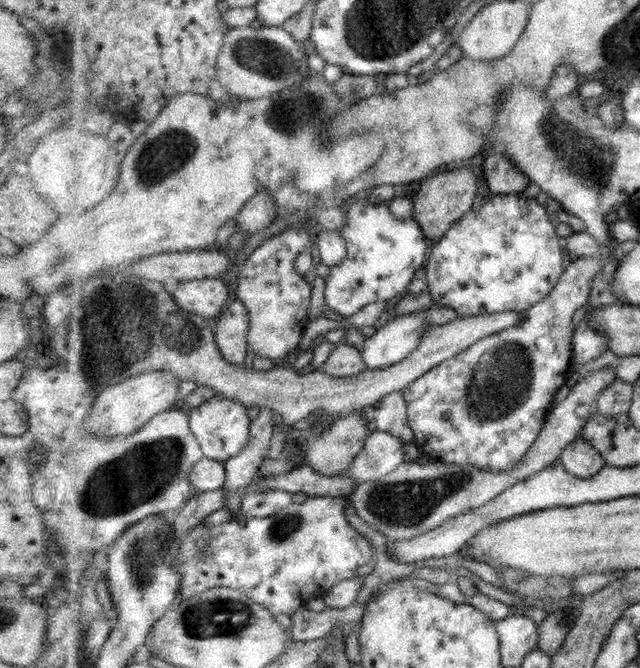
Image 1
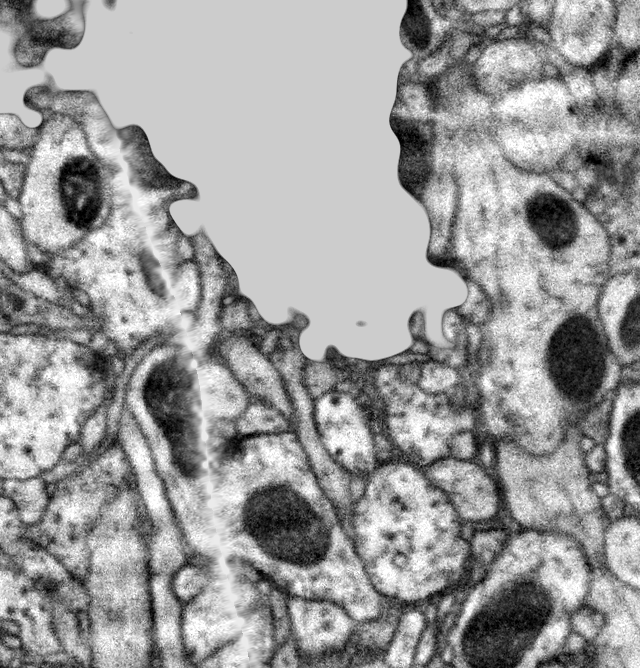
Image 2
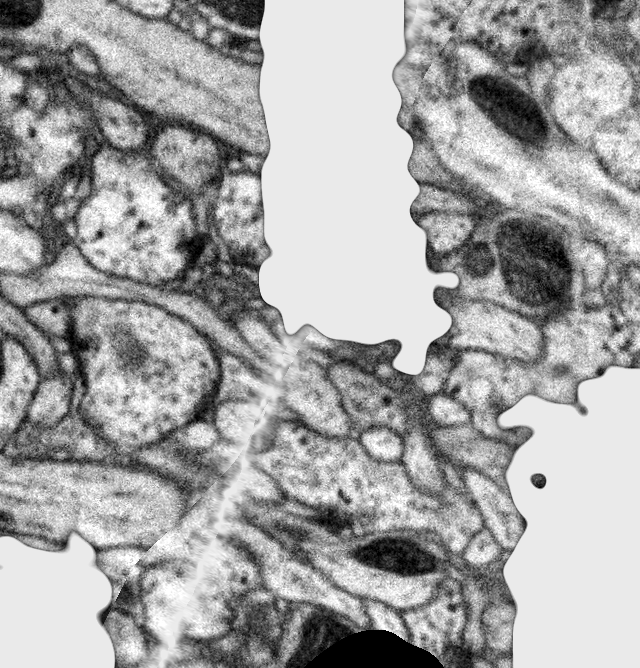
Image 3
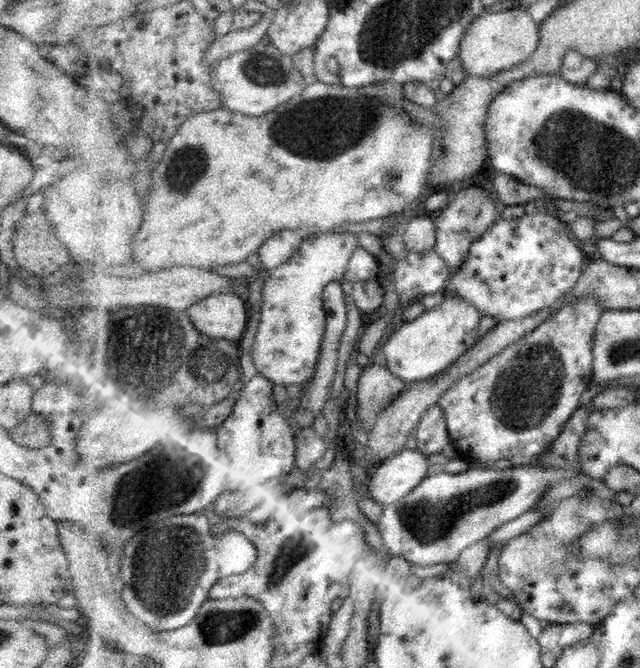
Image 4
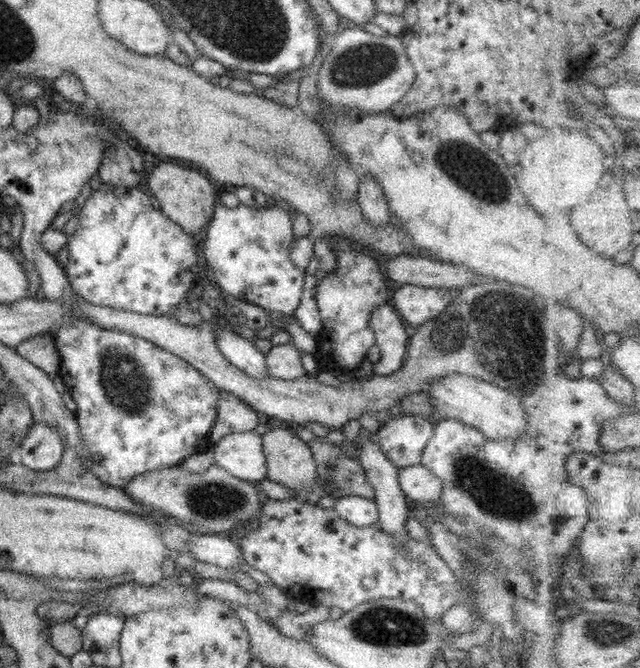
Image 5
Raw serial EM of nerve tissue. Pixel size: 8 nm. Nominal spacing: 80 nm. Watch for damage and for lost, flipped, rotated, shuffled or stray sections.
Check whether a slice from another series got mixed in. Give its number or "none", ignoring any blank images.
none

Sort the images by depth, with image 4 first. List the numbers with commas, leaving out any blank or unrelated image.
4, 2, 1, 5, 3

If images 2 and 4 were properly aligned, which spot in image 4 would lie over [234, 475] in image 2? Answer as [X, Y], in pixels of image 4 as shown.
[485, 447]

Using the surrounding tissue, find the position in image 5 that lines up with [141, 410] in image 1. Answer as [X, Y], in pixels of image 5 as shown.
[481, 419]

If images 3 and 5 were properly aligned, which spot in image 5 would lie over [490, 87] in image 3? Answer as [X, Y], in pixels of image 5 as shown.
[461, 158]

